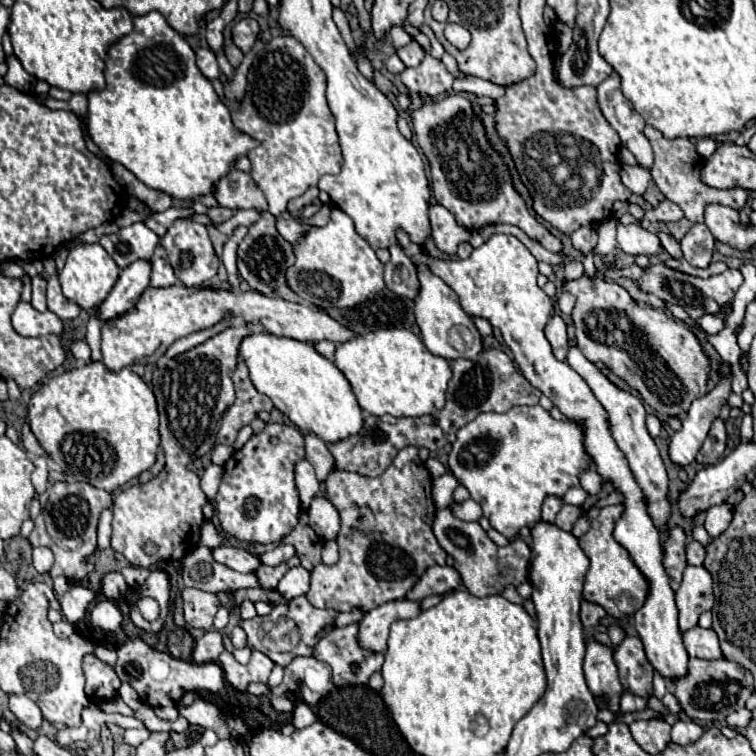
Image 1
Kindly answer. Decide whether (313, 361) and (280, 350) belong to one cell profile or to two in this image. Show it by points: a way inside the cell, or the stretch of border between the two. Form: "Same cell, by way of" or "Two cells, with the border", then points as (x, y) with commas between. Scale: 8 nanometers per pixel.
Same cell, by way of (297, 359)

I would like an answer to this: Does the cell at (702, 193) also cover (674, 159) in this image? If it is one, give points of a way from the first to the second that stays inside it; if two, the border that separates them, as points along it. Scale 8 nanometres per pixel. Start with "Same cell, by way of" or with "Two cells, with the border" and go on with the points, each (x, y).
Same cell, by way of (690, 176)

